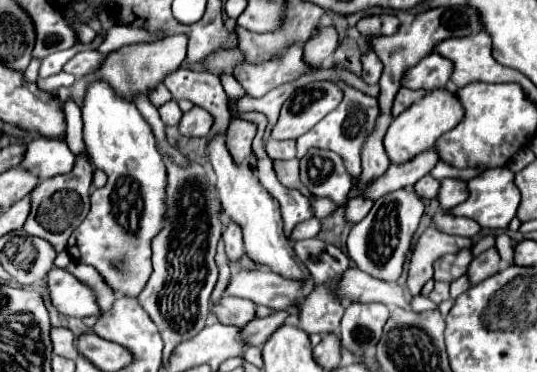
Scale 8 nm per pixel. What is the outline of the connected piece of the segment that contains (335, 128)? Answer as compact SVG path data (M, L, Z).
M338 83L344 89L344 99L338 105L338 109L334 109L326 121L320 121L314 131L304 133L298 139L298 151L308 151L312 147L316 149L330 149L334 153L340 153L340 157L344 157L344 163L348 165L348 171L356 177L360 175L360 153L362 153L362 145L366 143L366 139L370 137L370 133L374 131L376 119L380 117L380 107L378 101L374 97L364 95L362 91L356 91L344 83Z

